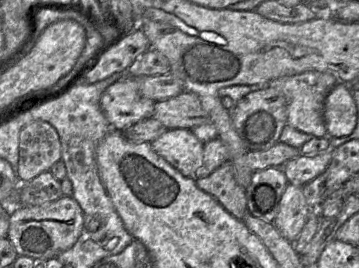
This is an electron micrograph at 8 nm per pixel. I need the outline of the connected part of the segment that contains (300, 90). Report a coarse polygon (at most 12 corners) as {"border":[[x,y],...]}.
{"border":[[307,71],[270,81],[287,125],[327,137],[324,101],[339,80]]}

